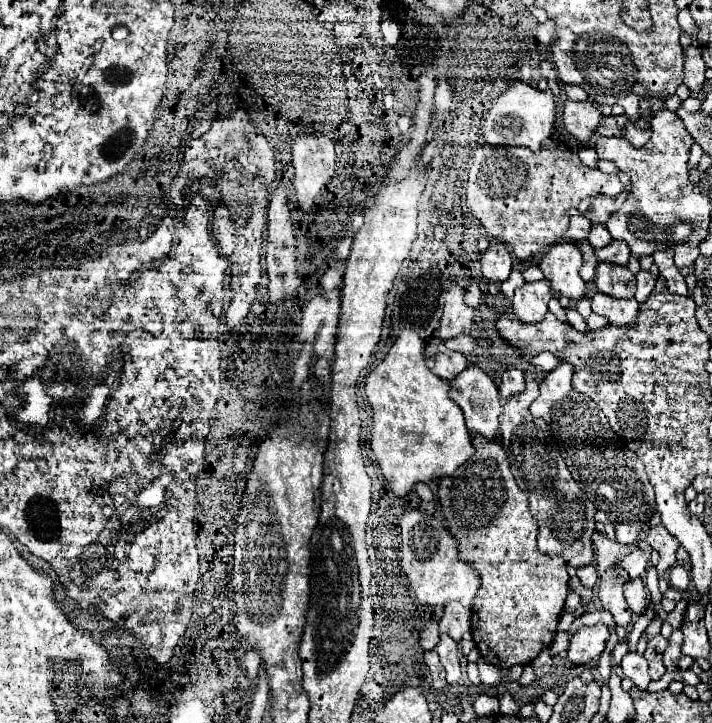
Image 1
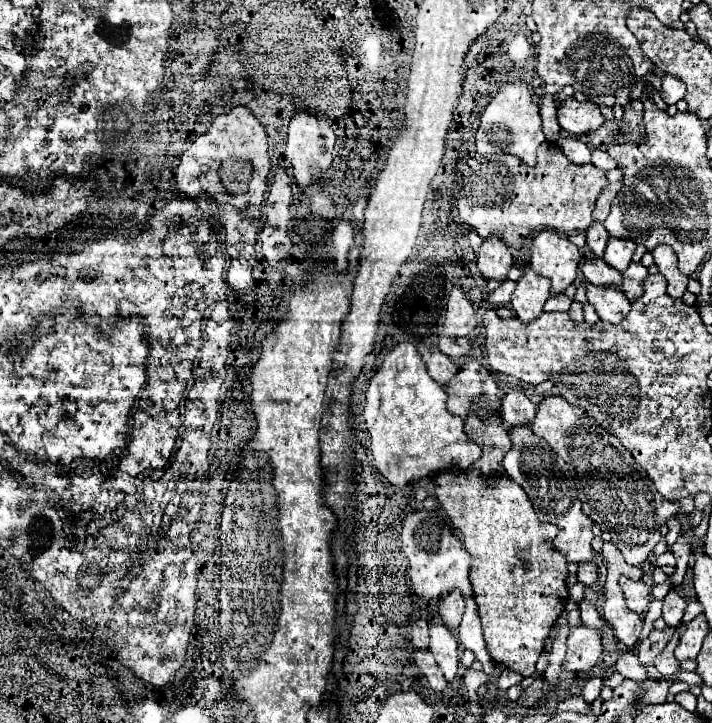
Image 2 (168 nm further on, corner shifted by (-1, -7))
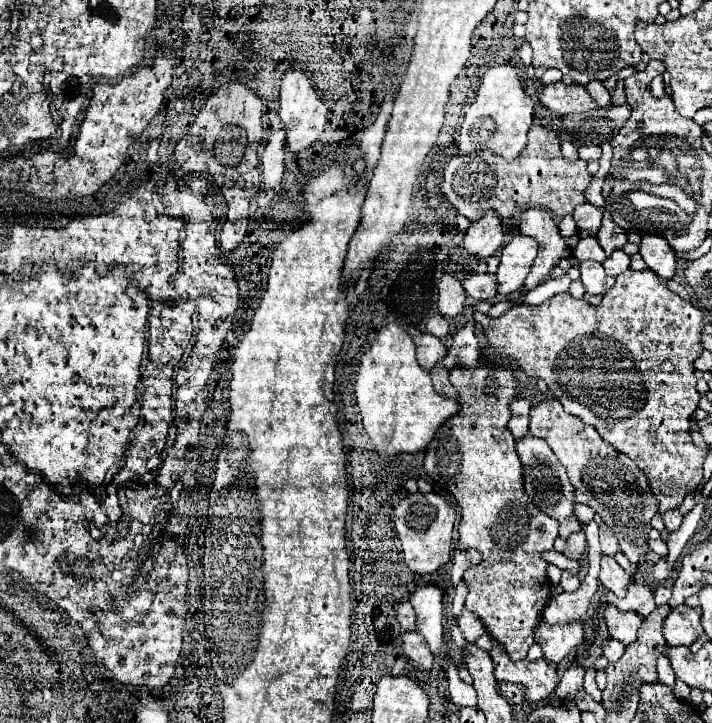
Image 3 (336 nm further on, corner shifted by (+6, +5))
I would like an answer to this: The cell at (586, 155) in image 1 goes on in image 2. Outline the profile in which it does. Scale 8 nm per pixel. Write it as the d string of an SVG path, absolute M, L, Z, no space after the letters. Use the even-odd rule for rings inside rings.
M560 138L558 140L558 146L564 150L564 154L576 162L576 164L586 164L590 162L590 148L588 144L584 144L582 140L576 140L576 138Z

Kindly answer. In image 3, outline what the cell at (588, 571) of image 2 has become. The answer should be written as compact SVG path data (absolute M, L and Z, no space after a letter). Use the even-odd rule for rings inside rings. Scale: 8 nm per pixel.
M579 530L579 532L575 532L575 534L571 534L569 538L567 538L567 546L565 546L565 550L563 550L563 554L567 556L567 558L573 558L573 560L579 560L583 554L587 552L587 542L585 542L585 532L583 530Z

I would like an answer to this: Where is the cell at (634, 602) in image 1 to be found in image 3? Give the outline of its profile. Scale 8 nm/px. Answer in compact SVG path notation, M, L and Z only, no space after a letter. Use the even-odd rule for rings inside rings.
M603 556L601 558L601 576L599 576L601 584L611 590L617 596L625 596L627 592L627 584L631 580L631 576L615 562L613 556Z

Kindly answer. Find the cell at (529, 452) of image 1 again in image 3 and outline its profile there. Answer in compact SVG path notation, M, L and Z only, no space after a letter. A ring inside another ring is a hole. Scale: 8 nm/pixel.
M525 436L525 438L517 440L517 454L521 458L523 472L525 472L527 496L533 500L533 504L537 504L537 508L541 508L547 516L551 516L559 522L559 536L567 540L567 536L577 532L577 528L581 528L581 524L573 516L573 502L575 502L573 500L573 486L567 480L565 466L555 458L555 454L545 444L545 440L537 440L533 436Z

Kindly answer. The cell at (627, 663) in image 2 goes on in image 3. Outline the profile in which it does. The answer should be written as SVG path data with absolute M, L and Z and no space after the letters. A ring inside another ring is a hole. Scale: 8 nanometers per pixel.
M609 638L605 644L603 644L603 656L609 660L609 662L617 662L621 658L621 654L625 652L625 646L613 638Z

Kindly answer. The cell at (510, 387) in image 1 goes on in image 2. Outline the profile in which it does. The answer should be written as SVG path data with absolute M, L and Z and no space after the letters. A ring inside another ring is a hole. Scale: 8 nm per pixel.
M510 390L502 400L502 420L508 426L530 424L536 414L536 406L526 398L522 390Z

